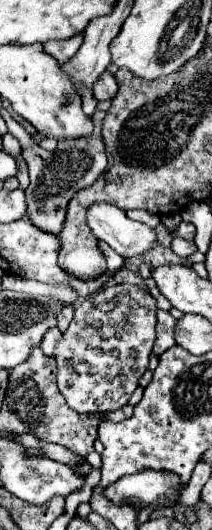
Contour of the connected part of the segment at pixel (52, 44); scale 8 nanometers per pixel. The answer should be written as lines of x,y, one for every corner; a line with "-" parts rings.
76,35
72,39
66,39
66,41
46,41
44,43
44,49
46,53
50,53
60,65
64,65
70,57
76,55
76,51
80,49
82,45
82,35

